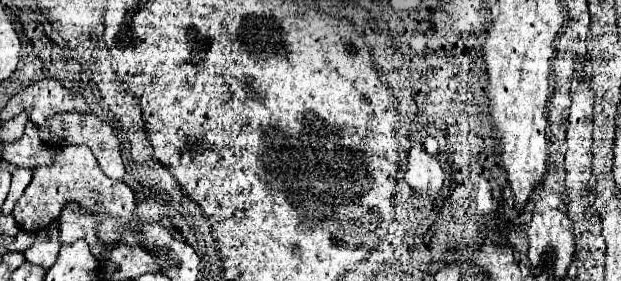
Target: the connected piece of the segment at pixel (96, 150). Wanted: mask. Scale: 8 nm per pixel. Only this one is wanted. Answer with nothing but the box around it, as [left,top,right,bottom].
[39,112,125,180]

